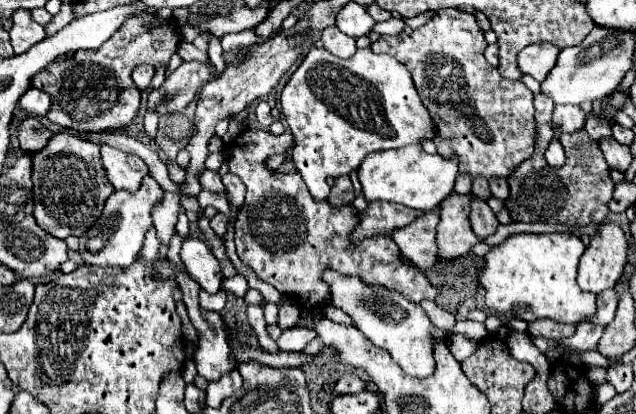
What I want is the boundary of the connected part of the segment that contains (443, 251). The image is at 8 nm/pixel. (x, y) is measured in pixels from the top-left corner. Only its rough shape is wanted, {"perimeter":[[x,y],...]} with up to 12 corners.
{"perimeter":[[468,200],[440,206],[438,260],[454,260],[482,242],[468,222]]}

